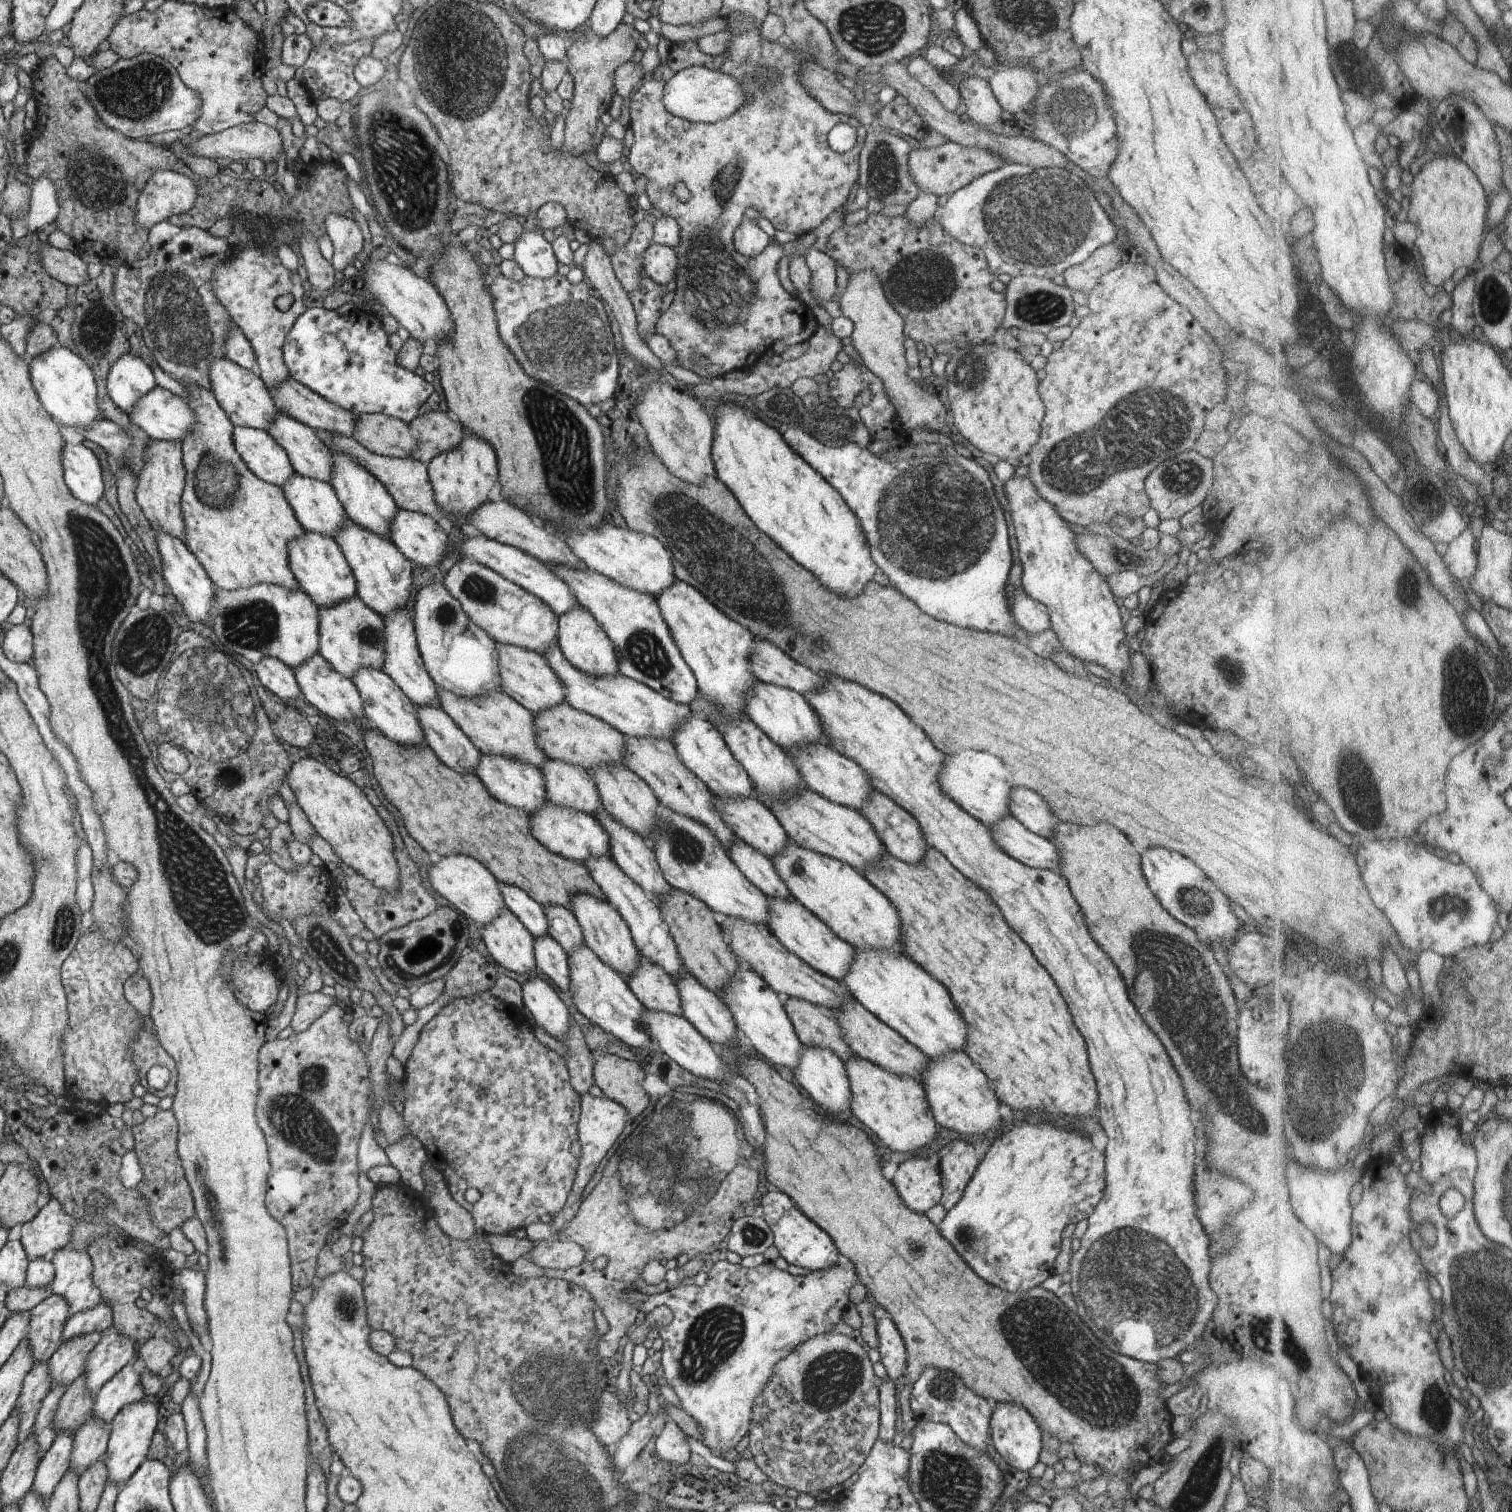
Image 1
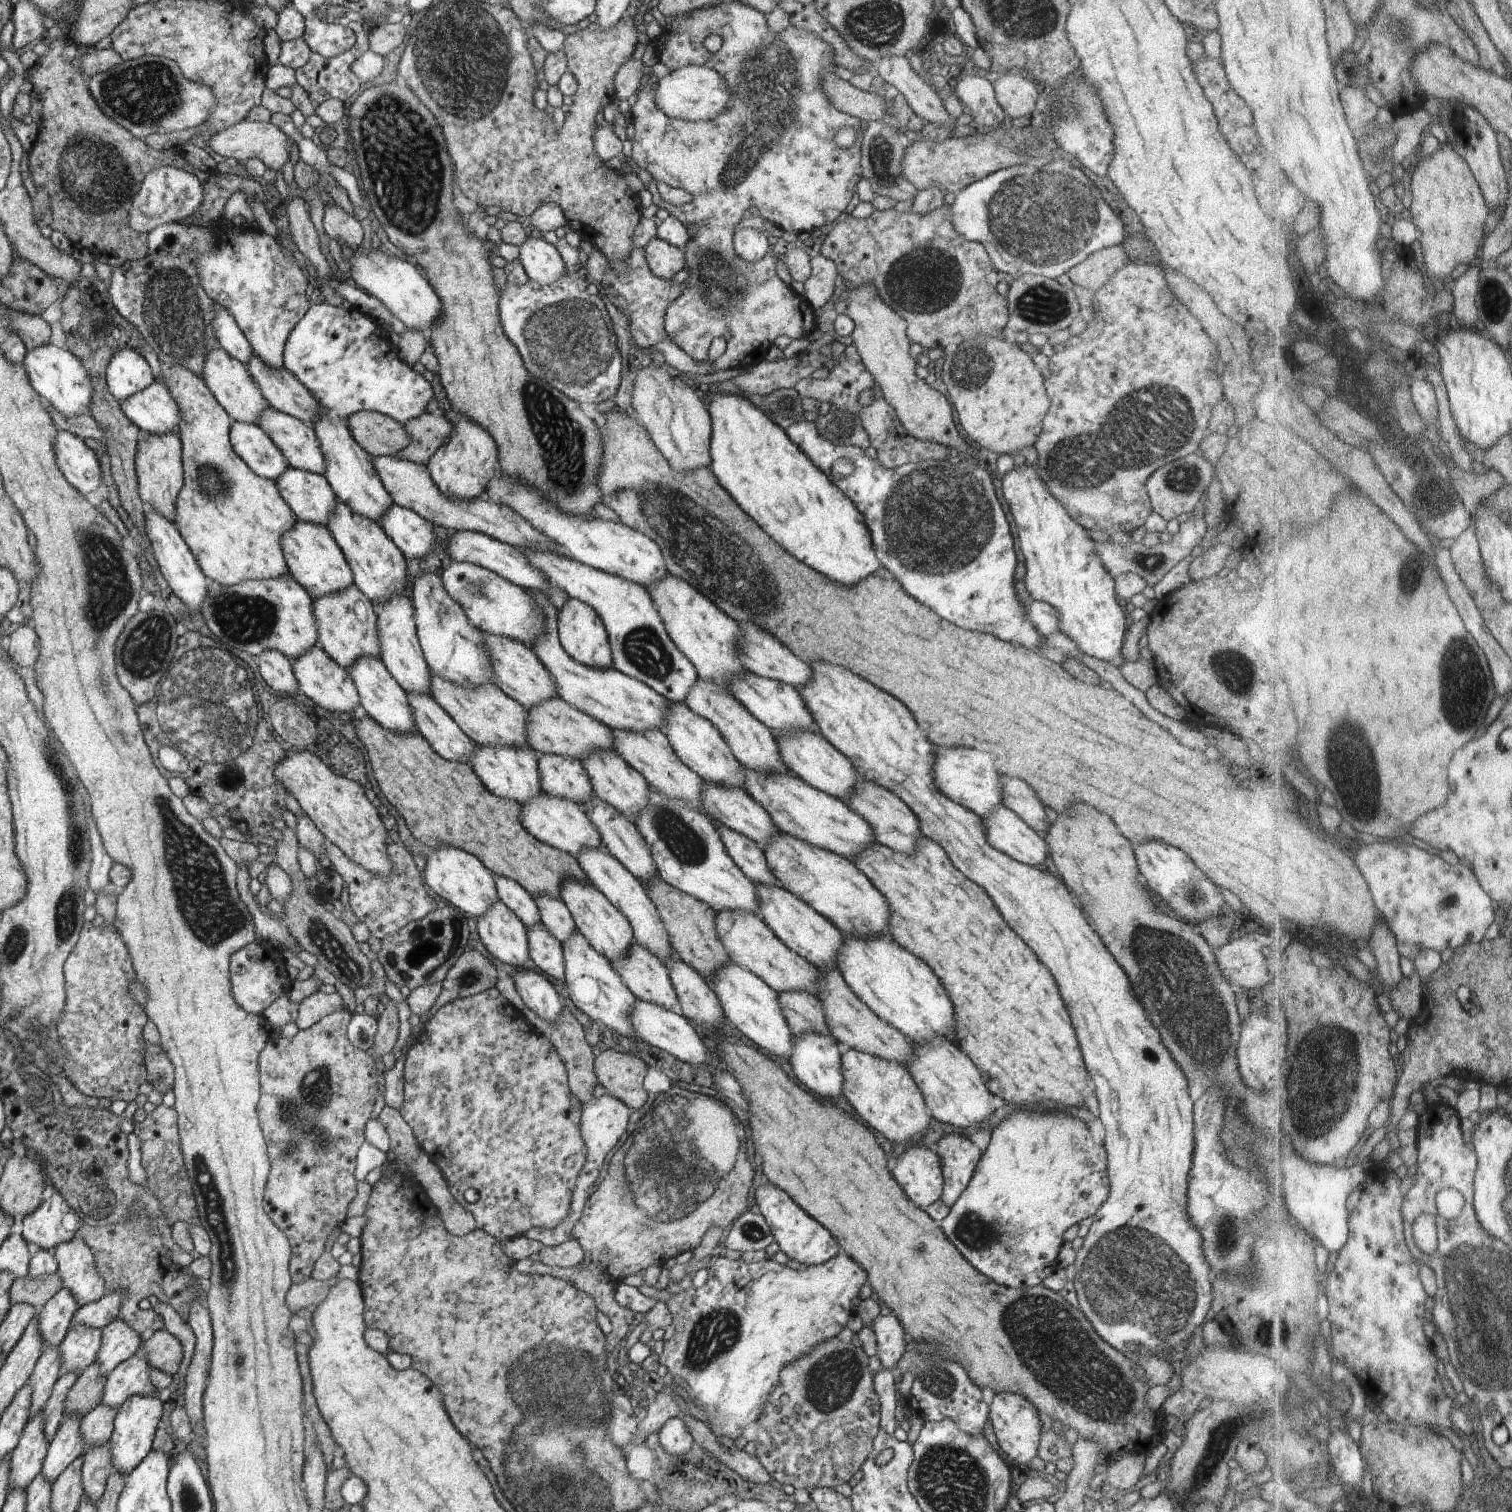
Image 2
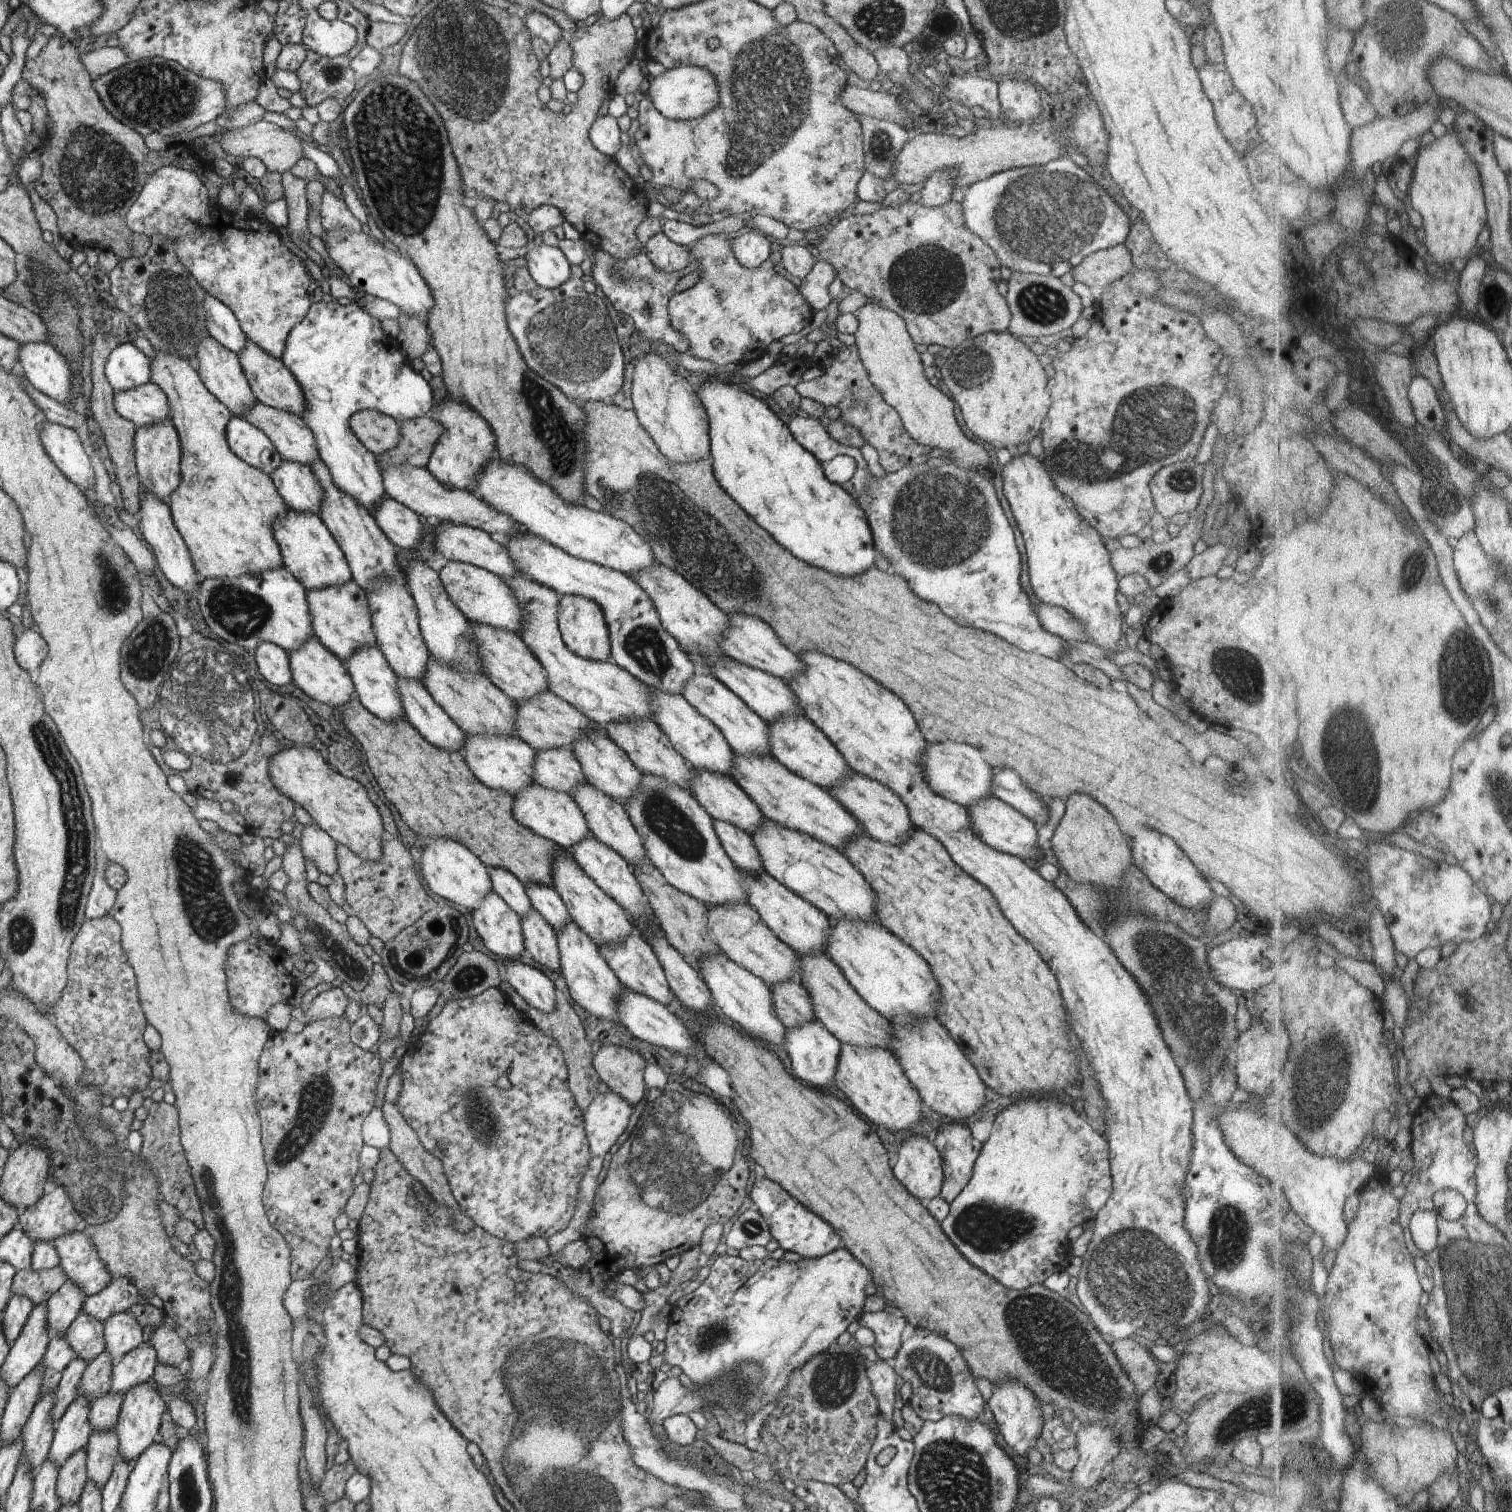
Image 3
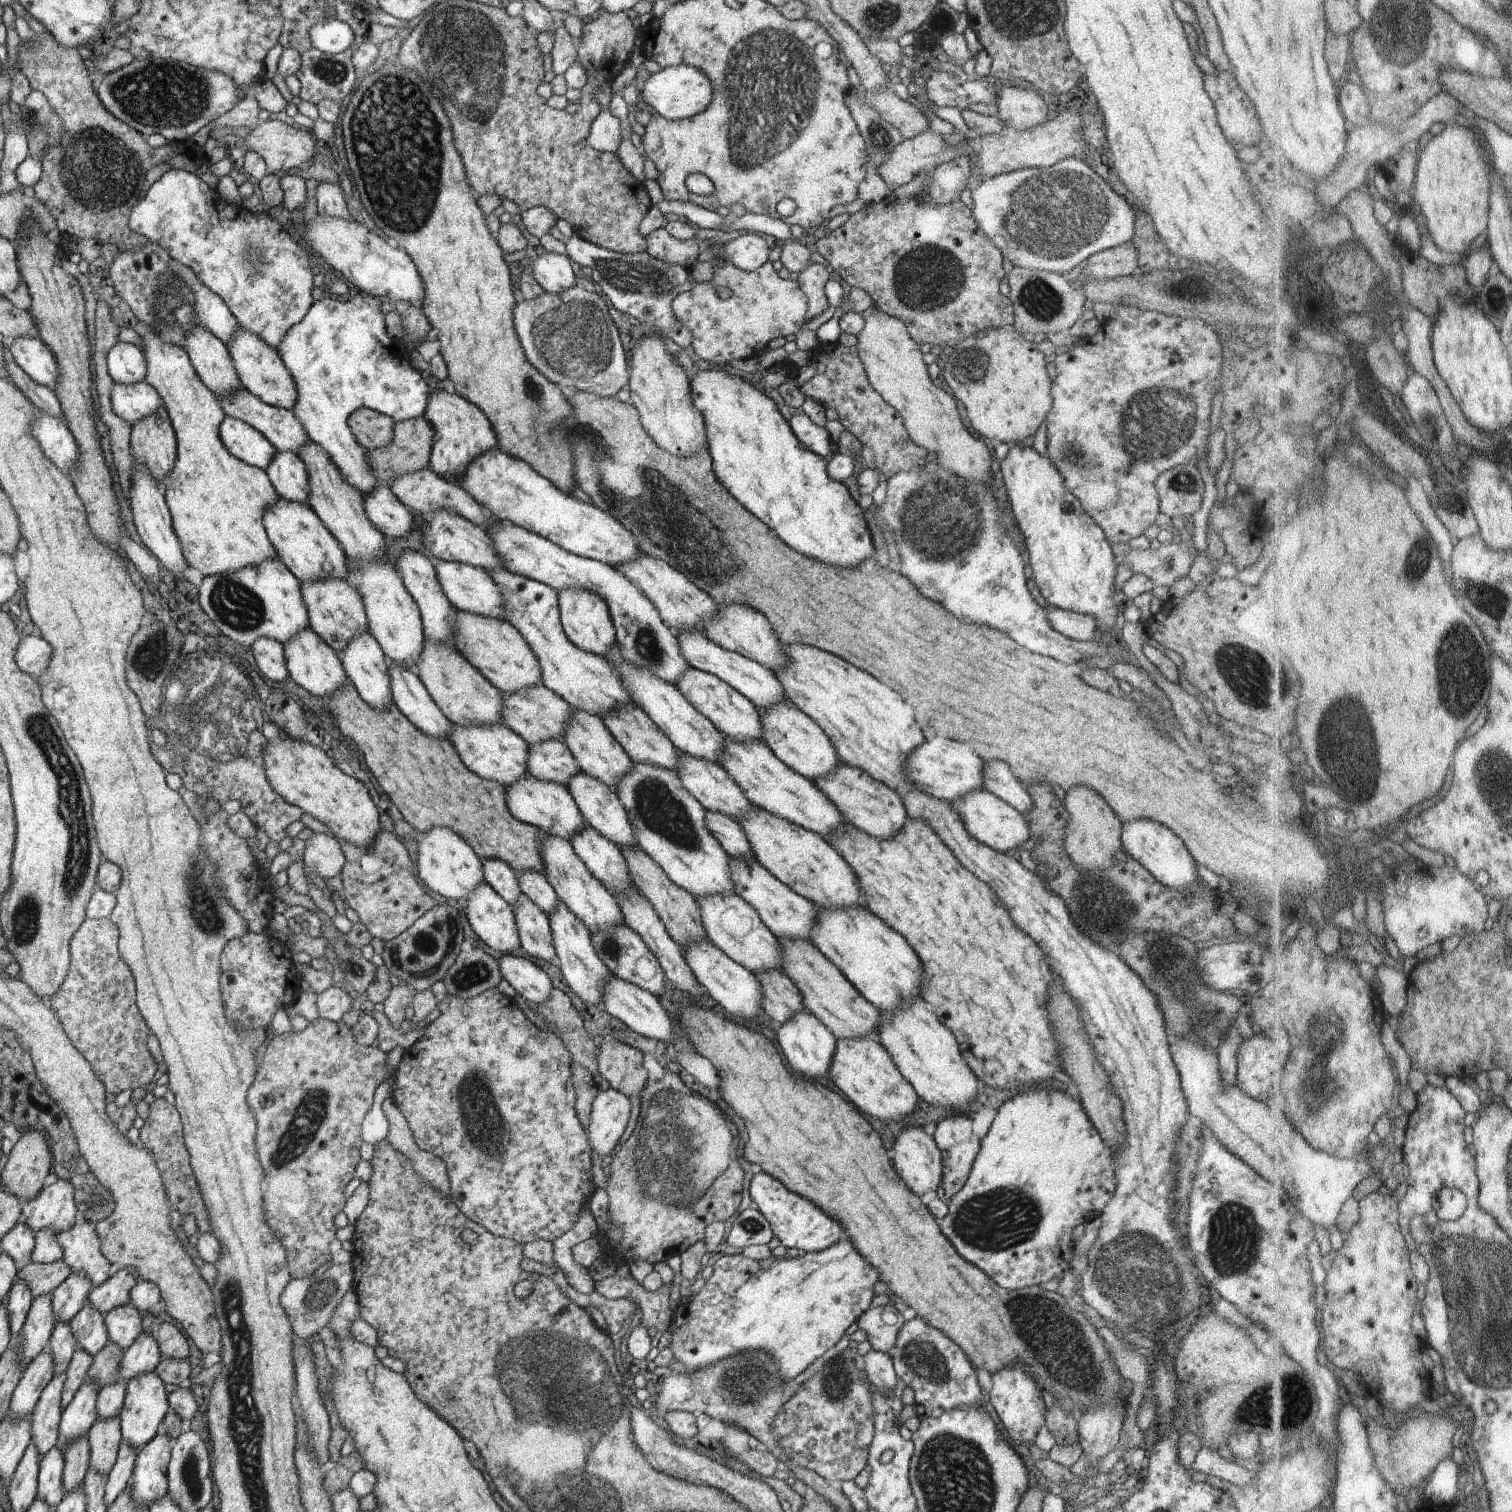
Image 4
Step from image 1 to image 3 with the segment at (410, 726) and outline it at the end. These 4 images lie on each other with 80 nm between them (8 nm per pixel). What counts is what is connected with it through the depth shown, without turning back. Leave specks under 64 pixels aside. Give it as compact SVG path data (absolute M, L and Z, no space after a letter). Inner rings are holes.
M378 644L361 646L344 660L344 665L353 680L357 698L371 713L385 721L393 721L398 717L405 718L397 687L397 673L390 668L389 661L386 660L385 653Z

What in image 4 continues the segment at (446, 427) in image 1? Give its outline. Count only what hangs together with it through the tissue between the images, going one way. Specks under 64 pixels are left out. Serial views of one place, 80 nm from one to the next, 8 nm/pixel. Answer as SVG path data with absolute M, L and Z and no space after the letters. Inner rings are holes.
M424 418L394 422L394 440L385 447L365 449L372 472L376 474L378 484L390 484L395 478L424 470L429 466L429 456L434 443L434 428Z

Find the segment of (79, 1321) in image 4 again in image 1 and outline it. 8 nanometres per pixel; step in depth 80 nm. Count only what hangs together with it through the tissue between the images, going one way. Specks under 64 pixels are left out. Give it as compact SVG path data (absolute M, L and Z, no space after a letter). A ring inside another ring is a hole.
M93 1332L74 1335L64 1341L49 1358L49 1373L53 1378L51 1388L56 1385L66 1385L85 1372L88 1355L98 1342L101 1333Z

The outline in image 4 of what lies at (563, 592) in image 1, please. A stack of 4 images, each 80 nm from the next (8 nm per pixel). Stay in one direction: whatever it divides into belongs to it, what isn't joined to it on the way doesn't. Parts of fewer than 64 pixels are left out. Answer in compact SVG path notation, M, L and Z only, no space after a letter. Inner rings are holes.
M436 509L430 515L426 516L426 520L423 529L423 544L424 550L430 552L432 556L441 558L444 561L456 561L473 567L480 567L486 571L494 567L506 569L501 564L499 554L496 552L493 542L484 528L479 527L477 524L472 524L472 522L466 520L463 516L457 515L452 509Z

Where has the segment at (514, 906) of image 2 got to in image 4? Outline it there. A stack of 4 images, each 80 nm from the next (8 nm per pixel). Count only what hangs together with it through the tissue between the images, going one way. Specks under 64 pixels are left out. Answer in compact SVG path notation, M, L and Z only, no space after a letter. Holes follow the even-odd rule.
M500 858L480 860L485 881L510 906L514 906L518 902L518 897L522 894L515 870L505 860Z

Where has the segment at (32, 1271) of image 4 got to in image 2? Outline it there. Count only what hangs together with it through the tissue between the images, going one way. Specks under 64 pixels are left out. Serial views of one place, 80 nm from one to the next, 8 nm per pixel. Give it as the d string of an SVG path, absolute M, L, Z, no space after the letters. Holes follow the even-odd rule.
M57 1271L36 1278L30 1278L29 1275L26 1275L22 1278L16 1277L13 1280L9 1295L14 1304L24 1303L41 1308L62 1287L63 1282Z

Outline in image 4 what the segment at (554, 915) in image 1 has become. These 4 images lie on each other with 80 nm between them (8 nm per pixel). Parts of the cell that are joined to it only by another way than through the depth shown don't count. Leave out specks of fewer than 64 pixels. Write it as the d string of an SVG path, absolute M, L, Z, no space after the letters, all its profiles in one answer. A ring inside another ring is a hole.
M525 870L517 873L517 881L522 893L532 902L535 902L548 916L557 907L559 898L556 891L550 886L544 873L533 870Z

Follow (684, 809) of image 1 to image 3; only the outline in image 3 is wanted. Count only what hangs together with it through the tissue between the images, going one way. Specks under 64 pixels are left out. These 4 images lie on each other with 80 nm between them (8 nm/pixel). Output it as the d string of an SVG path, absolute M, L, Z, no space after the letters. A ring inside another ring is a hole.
M650 717L628 719L624 721L610 721L604 724L605 732L609 737L626 751L634 766L642 773L650 773L654 776L665 778L670 784L677 784L683 789L689 790L691 779L690 765L685 758L676 752L668 737Z

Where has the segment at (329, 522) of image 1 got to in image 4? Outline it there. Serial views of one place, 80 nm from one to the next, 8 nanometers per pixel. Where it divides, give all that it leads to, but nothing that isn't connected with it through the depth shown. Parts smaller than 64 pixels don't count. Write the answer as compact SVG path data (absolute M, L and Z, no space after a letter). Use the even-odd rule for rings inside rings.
M277 451L265 468L271 483L281 498L306 503L309 498L309 474L300 456L290 451Z

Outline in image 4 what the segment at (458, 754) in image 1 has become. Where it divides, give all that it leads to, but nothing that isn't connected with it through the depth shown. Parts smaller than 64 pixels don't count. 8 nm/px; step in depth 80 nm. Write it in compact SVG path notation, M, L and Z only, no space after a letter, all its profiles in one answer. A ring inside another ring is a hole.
M389 661L389 672L395 705L423 733L449 738L452 722L432 700L415 669Z

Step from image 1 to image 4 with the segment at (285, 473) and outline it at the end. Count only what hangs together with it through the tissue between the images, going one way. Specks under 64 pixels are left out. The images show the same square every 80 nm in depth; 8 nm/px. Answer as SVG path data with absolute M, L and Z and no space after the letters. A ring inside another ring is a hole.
M226 416L220 426L220 436L225 448L249 465L265 469L276 456L277 450L268 438L246 421Z

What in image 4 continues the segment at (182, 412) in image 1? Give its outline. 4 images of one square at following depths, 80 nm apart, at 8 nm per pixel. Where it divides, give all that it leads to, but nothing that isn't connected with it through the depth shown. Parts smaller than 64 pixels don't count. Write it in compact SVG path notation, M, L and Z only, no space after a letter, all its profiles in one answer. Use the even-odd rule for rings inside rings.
M145 380L131 385L113 383L111 388L113 411L131 424L152 415L162 404L157 389Z

